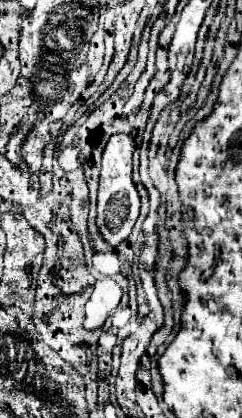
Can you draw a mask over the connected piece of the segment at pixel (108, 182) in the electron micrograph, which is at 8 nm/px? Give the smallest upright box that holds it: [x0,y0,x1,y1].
[98,133,140,245]

